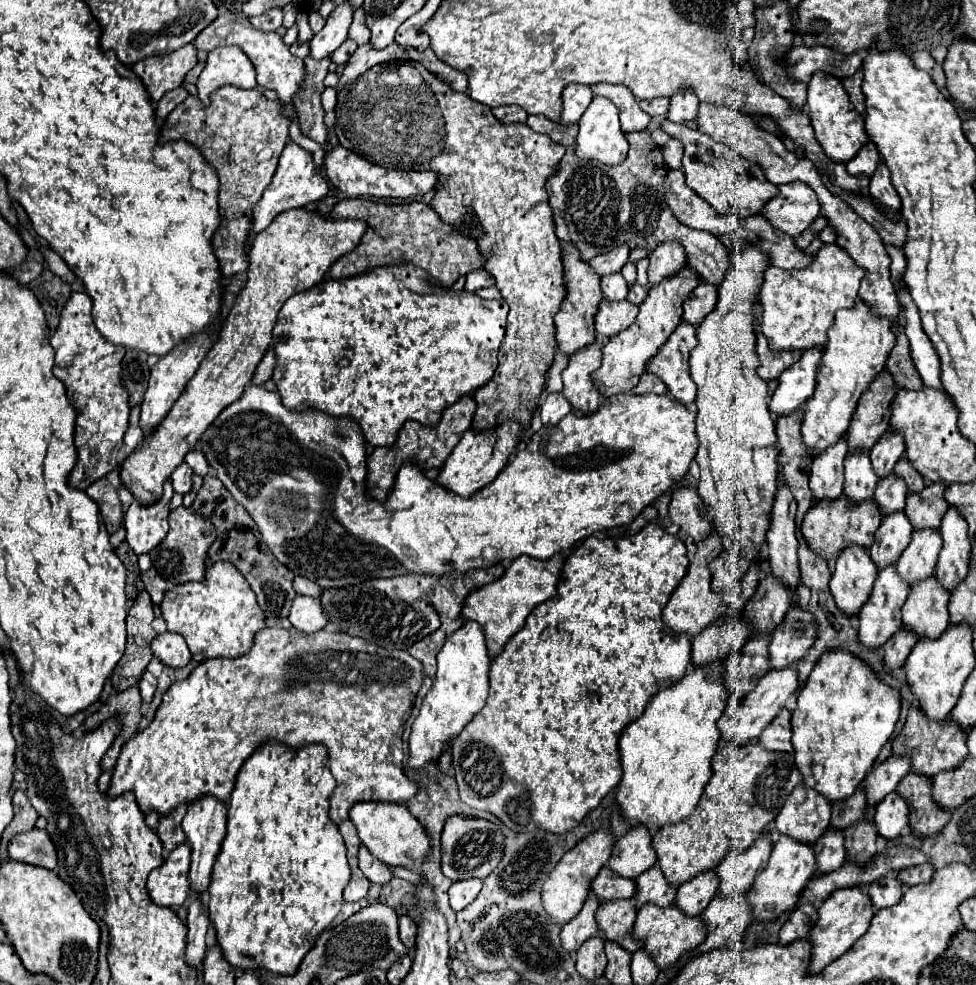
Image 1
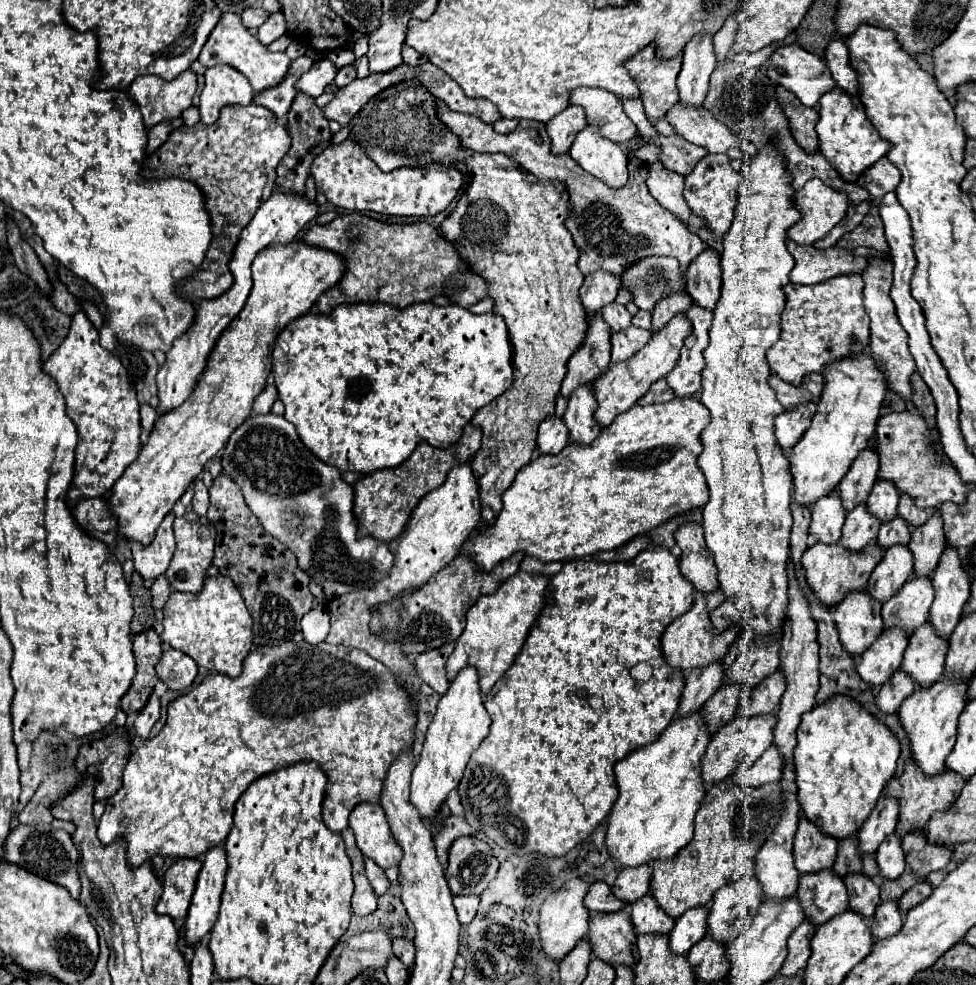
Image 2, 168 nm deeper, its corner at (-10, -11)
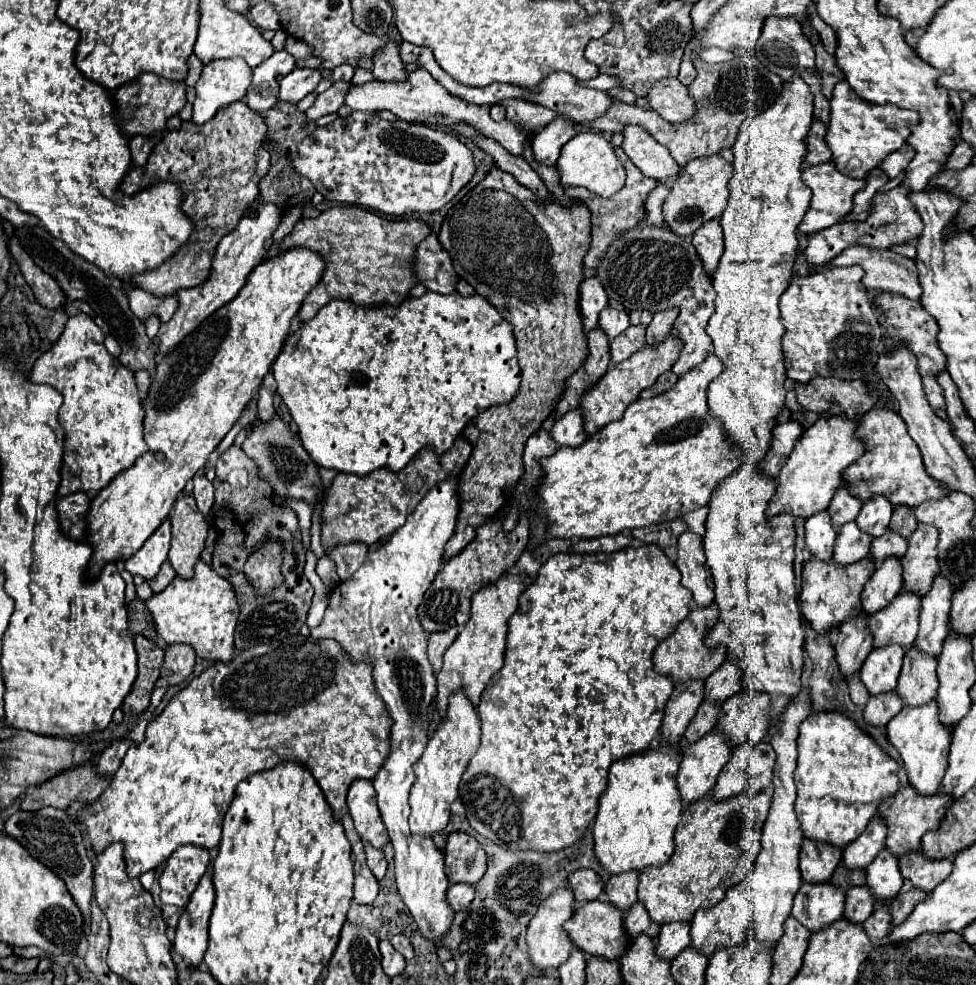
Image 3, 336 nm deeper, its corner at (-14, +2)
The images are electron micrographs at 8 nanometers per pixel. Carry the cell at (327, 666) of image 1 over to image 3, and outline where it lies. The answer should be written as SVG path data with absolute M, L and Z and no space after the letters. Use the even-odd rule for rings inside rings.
M298 633L294 637L288 637L286 641L274 641L274 643L266 643L266 645L256 645L256 647L250 647L250 649L242 651L240 655L236 655L230 663L220 663L218 661L218 663L210 665L202 675L194 677L182 691L178 691L170 699L166 709L154 721L148 723L144 741L138 743L138 745L134 743L128 749L126 757L122 759L120 769L114 773L114 783L110 783L110 787L90 807L80 811L78 819L80 819L80 823L84 823L88 827L92 849L96 853L106 849L114 841L122 841L124 843L124 861L126 861L126 867L128 867L128 875L130 877L140 877L142 873L146 873L146 871L158 867L162 861L166 861L182 845L190 843L190 845L196 845L196 847L206 847L206 849L216 847L220 843L222 821L224 821L224 815L226 815L226 811L228 811L228 807L230 807L230 803L234 799L236 785L242 779L250 777L252 773L272 769L280 761L292 759L292 761L298 761L298 763L306 765L312 771L312 775L316 777L318 785L322 787L322 791L324 791L324 795L328 799L328 805L334 811L334 819L340 821L348 813L346 795L348 795L350 785L356 779L374 779L376 773L380 771L380 767L384 765L384 761L386 761L386 757L390 753L390 729L392 729L392 717L390 717L390 713L386 709L386 703L382 701L382 697L378 695L378 691L374 687L372 665L354 661L338 641L334 641L334 639L314 639L314 637L304 637L304 635Z

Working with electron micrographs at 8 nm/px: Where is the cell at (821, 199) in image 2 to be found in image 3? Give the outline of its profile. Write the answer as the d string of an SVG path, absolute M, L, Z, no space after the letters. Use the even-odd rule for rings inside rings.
M820 163L814 167L806 167L802 171L802 181L812 189L812 203L810 209L806 211L802 223L798 225L800 233L816 233L820 229L832 227L834 223L838 223L840 217L844 217L850 209L852 209L852 197L856 191L860 191L864 187L862 179L854 179L848 175L842 175L832 163Z

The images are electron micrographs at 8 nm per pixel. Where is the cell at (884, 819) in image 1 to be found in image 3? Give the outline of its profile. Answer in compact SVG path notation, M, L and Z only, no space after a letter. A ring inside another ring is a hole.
M884 847L876 859L866 869L866 885L874 893L878 901L896 897L902 887L902 875L898 867L898 857L890 853L888 847Z

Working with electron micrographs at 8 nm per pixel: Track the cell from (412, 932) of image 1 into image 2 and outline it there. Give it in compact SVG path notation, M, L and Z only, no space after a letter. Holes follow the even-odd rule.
M396 938L392 942L392 952L398 960L402 960L402 964L406 964L408 968L414 964L414 944L408 942L408 940L402 940L402 938Z

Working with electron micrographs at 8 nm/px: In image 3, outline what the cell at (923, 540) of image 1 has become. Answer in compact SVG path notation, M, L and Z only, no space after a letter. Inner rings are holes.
M900 591L884 609L870 617L874 647L900 643L910 647L918 635L922 597L912 591Z

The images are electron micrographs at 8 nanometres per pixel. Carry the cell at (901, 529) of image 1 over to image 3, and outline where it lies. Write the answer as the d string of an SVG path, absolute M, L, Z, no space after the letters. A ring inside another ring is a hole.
M892 555L890 559L884 559L878 565L878 569L872 573L868 583L864 585L862 591L864 611L872 613L886 607L886 603L890 603L890 599L894 599L894 595L898 595L898 591L902 589L902 581L904 581L902 573L904 571L900 557Z

